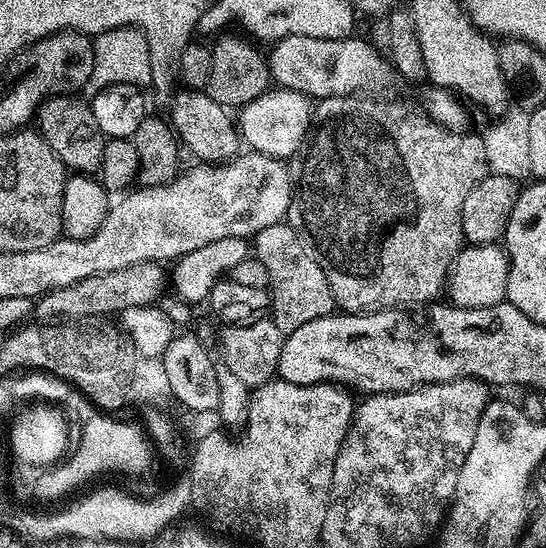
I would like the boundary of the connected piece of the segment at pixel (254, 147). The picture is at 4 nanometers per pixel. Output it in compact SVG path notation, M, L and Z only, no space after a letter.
M269 88L267 93L254 99L239 110L238 132L243 144L249 150L283 159L290 158L292 152L309 136L308 124L312 121L313 102L305 93L293 89Z

